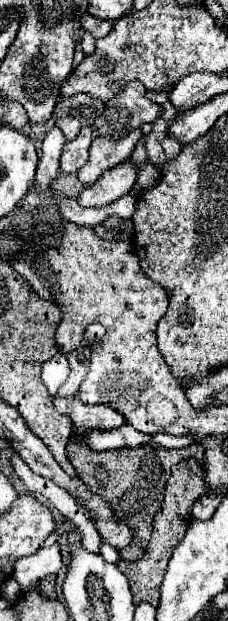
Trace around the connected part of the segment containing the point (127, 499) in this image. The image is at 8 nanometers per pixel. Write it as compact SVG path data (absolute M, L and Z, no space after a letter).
M71 440L67 444L67 458L75 466L77 476L91 486L91 490L97 490L97 494L103 494L111 506L115 506L115 514L119 518L127 518L131 526L135 526L135 546L127 546L127 550L119 550L121 558L125 560L139 560L143 558L151 530L153 530L153 516L161 508L163 496L165 496L165 482L169 478L171 466L195 458L201 468L205 470L205 448L199 444L191 444L181 450L169 450L159 444L145 444L139 448L123 448L123 450L107 450L107 452L95 452L89 446Z

